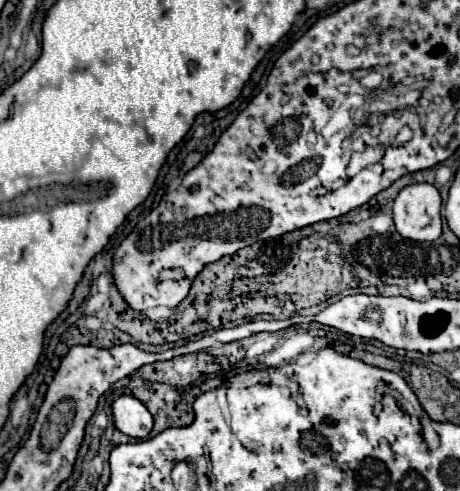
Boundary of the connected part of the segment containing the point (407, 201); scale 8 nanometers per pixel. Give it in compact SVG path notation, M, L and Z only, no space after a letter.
M433 184L405 186L393 204L395 228L403 238L431 242L441 236L441 196Z

